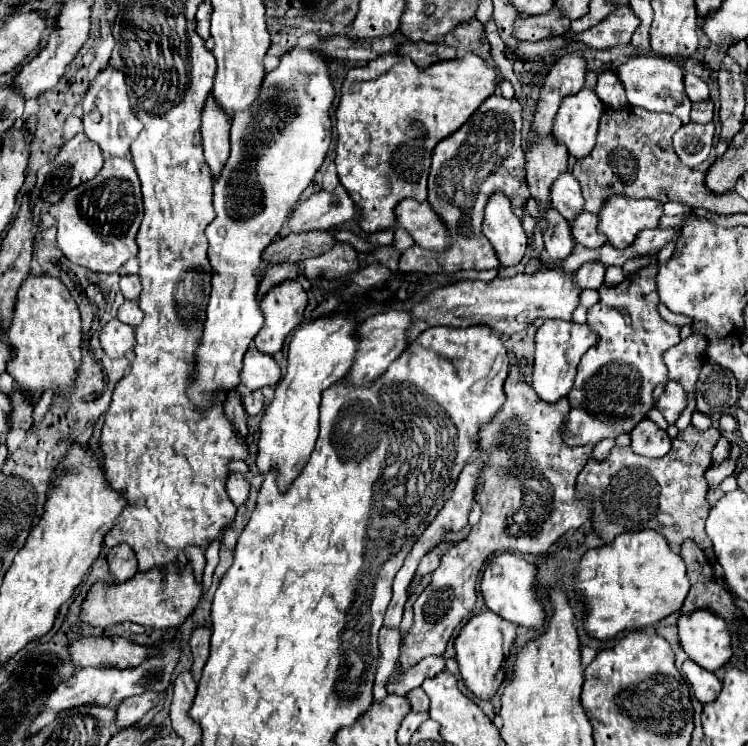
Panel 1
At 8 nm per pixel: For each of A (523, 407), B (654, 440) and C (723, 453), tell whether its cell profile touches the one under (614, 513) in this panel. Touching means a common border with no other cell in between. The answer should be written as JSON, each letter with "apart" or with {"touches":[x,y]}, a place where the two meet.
{"A":{"touches":[585,497]},"B":{"touches":[649,457]},"C":{"touches":[713,448]}}

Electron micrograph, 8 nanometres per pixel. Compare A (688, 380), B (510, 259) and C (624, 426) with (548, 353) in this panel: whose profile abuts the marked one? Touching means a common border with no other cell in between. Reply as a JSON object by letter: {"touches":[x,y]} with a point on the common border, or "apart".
{"A":"apart","B":"apart","C":{"touches":[583,355]}}

